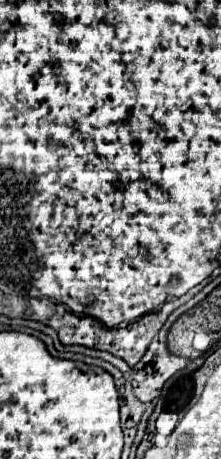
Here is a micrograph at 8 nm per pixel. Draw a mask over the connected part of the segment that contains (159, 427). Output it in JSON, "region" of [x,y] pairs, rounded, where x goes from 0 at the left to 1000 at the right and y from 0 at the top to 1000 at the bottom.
{"region":[[[733,898],[706,915],[706,941],[733,950],[769,950],[805,924],[805,906],[787,898]]]}

